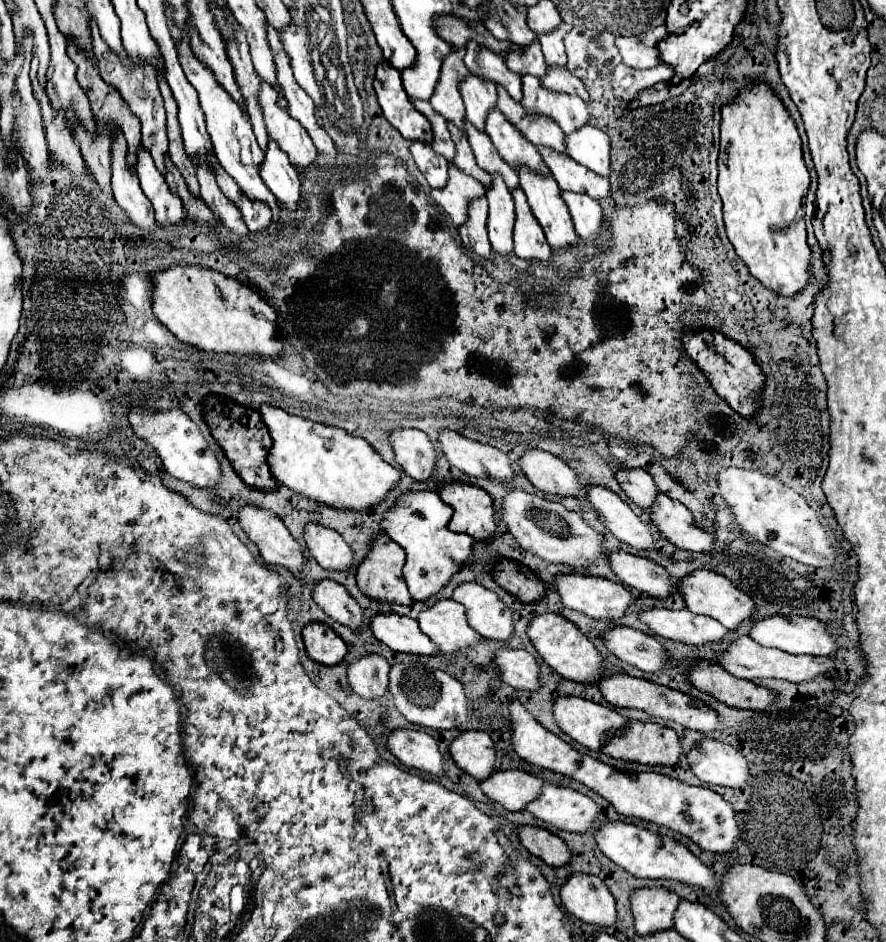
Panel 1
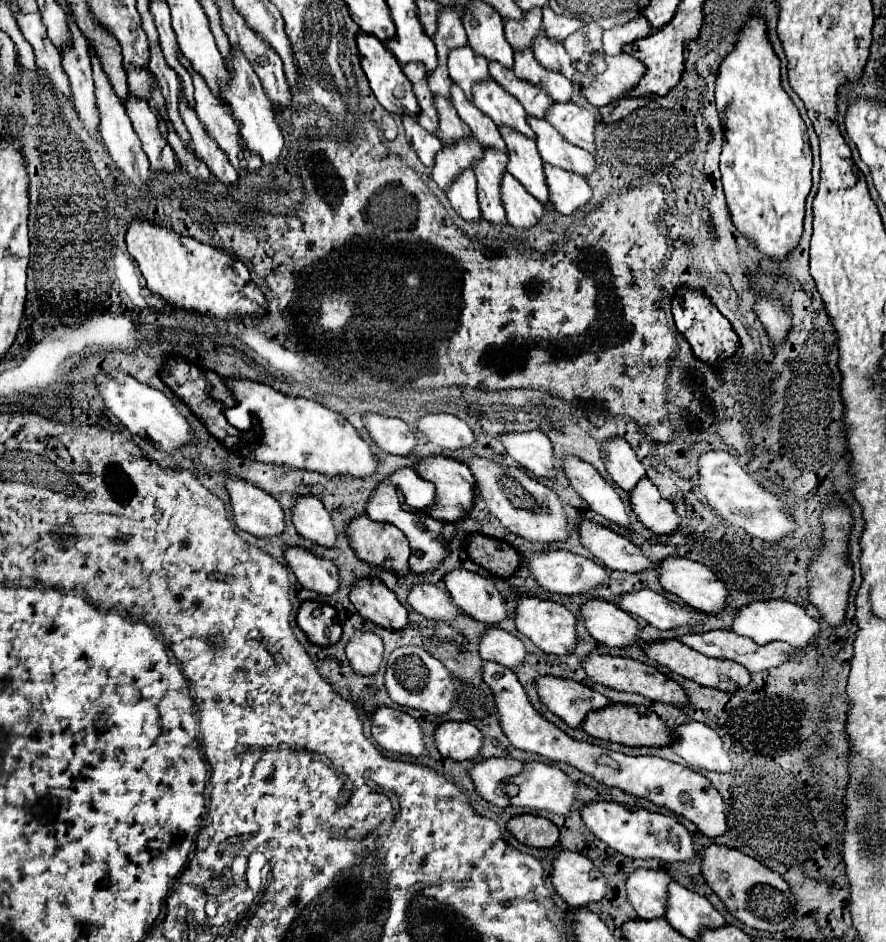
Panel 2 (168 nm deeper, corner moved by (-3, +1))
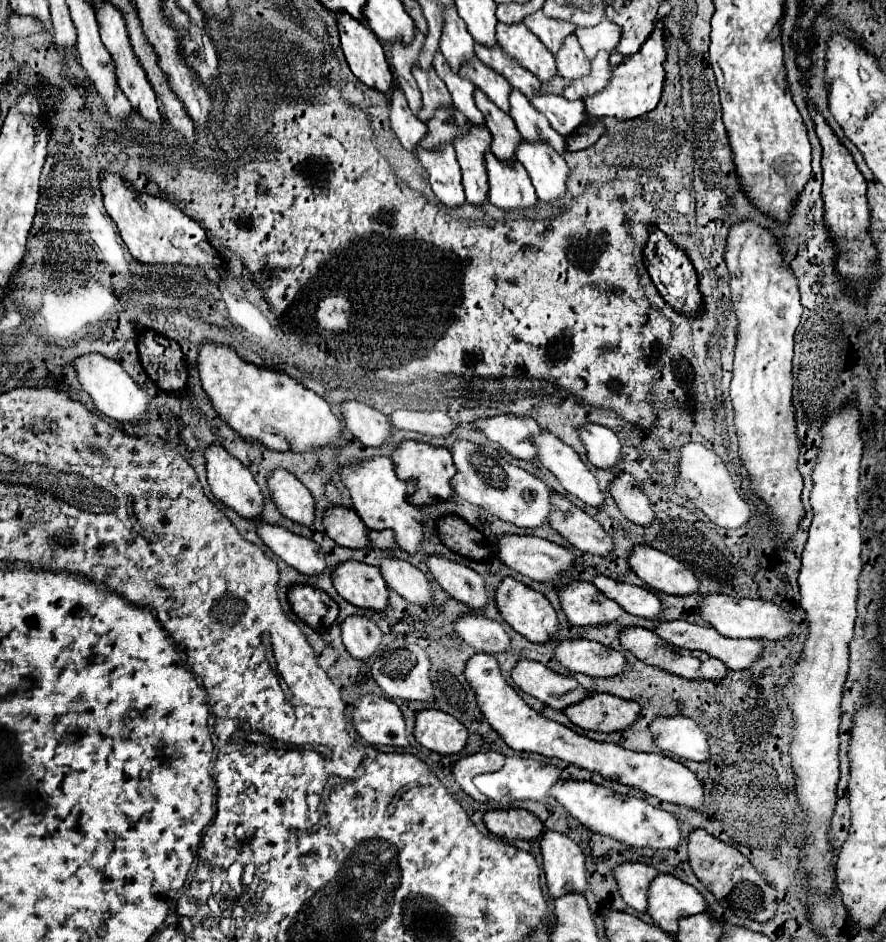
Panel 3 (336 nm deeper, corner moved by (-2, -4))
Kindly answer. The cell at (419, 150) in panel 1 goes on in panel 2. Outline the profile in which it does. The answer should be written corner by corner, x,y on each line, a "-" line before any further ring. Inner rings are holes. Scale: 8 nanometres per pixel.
407,116
403,118
403,126
405,126
405,136
409,140
409,144
413,146
413,150
417,152
419,160
425,166
433,166
435,154
441,150
441,142
435,134
427,134
427,130
423,130
415,118

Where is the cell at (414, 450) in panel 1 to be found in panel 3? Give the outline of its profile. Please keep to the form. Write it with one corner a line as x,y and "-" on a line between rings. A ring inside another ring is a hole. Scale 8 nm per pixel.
346,401
342,403
342,415
348,431
366,447
380,447
388,443
392,433
392,423
380,411
360,403

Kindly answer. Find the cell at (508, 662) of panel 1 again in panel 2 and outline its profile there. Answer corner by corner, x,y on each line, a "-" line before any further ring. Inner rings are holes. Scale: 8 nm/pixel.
497,626
487,628
483,632
479,644
481,644
479,654
483,660
495,660
495,662
499,662
511,670
517,668
527,656
523,642
517,636
505,632

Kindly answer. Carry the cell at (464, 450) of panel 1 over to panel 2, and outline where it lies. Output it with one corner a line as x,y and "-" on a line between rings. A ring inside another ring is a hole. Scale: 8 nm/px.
427,414
419,418
415,426
419,432
423,432
431,442
439,444
441,448
455,450
475,444
471,428
453,414

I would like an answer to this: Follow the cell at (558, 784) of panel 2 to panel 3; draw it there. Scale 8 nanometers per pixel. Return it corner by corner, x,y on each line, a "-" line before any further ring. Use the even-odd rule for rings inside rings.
506,757
506,767
502,767
502,771
496,771
492,775
478,775
478,779
474,779
476,787
490,799
502,801
502,803
512,803
512,801
524,801
524,799
532,799
532,801
542,801
546,797
550,797
550,789
560,781
560,769
550,765
550,763
542,763
536,759
522,759
522,757
-
500,789
510,789
508,795
502,795

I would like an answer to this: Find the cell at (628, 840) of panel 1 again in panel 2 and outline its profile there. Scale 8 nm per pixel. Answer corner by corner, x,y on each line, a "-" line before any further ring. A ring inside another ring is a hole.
587,802
581,808
581,818
599,840
623,856
657,858
661,862
689,862
695,856
691,834
675,816
649,812
641,806
627,808
619,802

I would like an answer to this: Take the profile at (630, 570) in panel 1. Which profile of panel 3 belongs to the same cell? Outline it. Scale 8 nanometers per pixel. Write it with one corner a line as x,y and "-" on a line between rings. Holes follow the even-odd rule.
552,493
552,513
548,521
570,545
584,553
606,557
614,549
612,537
598,521
556,493

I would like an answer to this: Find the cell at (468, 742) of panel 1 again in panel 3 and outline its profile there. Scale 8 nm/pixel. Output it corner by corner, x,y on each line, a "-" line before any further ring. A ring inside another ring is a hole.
424,709
416,717
414,737
430,751
440,755
456,755
468,743
468,729
444,711

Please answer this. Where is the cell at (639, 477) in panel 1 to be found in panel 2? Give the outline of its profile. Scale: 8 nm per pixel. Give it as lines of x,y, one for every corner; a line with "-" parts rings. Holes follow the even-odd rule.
619,436
601,442
601,458
613,482
623,490
631,490
645,476
643,464
637,460
631,446

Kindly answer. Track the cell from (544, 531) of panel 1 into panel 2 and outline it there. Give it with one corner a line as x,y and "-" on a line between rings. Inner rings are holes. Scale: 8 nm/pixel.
469,456
467,466
475,478
475,492
485,500
489,512
513,534
531,542
555,542
567,538
567,514
559,496
545,484
529,478
521,468
507,466
495,458

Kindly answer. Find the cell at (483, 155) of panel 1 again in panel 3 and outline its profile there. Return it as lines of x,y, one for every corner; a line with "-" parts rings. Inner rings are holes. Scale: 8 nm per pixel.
438,53
434,57
434,69
438,73
438,77
446,83
450,95
452,95
452,103
454,107
466,115
466,119
476,125
476,127
486,127
486,119
482,115
482,111
476,107
474,103
474,91
476,87
466,81
466,79
460,79
460,75
454,75
448,67
448,63
442,59
442,53

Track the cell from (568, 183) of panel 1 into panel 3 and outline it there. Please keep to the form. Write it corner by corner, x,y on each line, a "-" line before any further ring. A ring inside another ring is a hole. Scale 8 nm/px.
514,89
510,93
510,117
514,119
520,135
528,143
534,143
534,145
536,143
548,143
562,157
568,153
566,139
550,127
548,119
540,111
536,111
520,91
514,91

